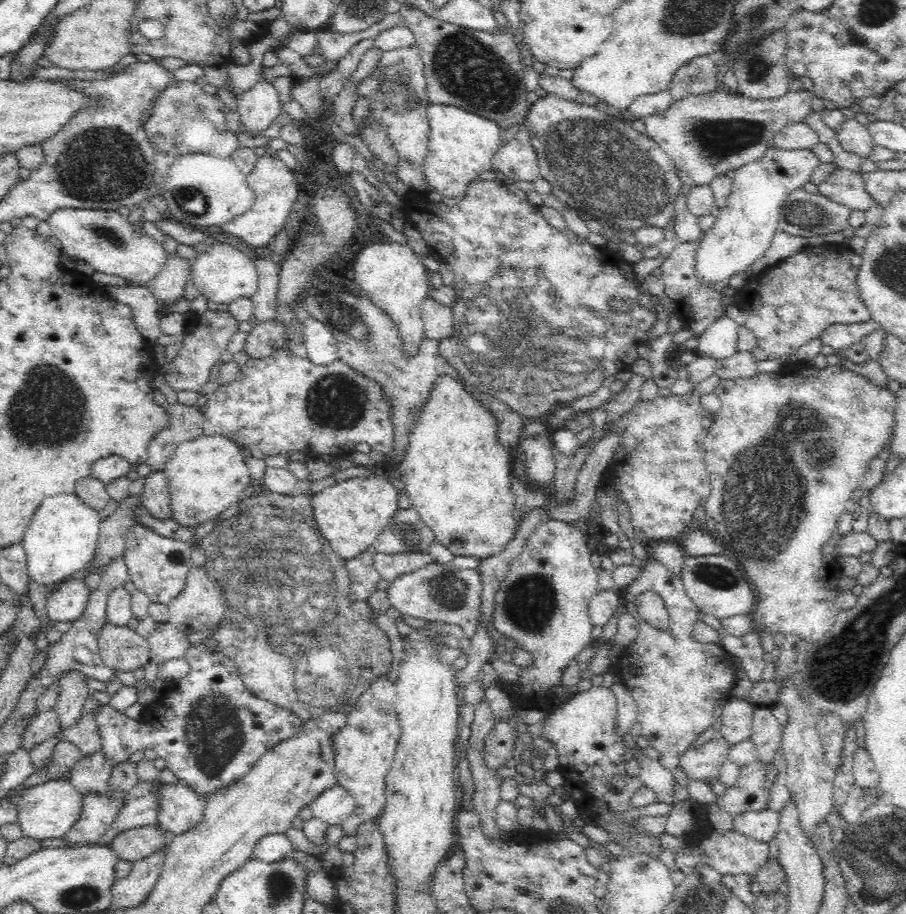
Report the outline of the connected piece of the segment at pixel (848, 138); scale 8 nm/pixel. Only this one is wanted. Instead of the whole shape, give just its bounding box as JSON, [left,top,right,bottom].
[836,119,875,160]

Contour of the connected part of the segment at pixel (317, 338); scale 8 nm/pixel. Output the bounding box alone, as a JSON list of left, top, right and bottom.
[301,315,339,366]

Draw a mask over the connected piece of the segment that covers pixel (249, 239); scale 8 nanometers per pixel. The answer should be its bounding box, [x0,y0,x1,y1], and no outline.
[221,154,299,246]

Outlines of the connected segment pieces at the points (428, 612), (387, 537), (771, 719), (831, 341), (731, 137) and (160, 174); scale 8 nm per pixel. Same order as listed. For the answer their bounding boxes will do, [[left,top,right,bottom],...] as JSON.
[[386,562,482,638],[373,508,436,555],[751,706,783,764],[822,319,879,350],[640,89,815,187],[144,81,240,189]]

